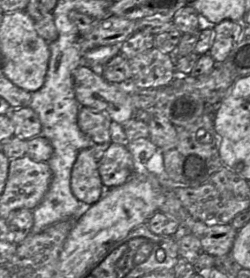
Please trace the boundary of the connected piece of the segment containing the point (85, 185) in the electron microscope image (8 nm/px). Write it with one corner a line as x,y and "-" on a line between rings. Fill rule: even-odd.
112,142
85,148
78,153
71,172
71,190
80,202
93,205
103,196
99,161
110,143

